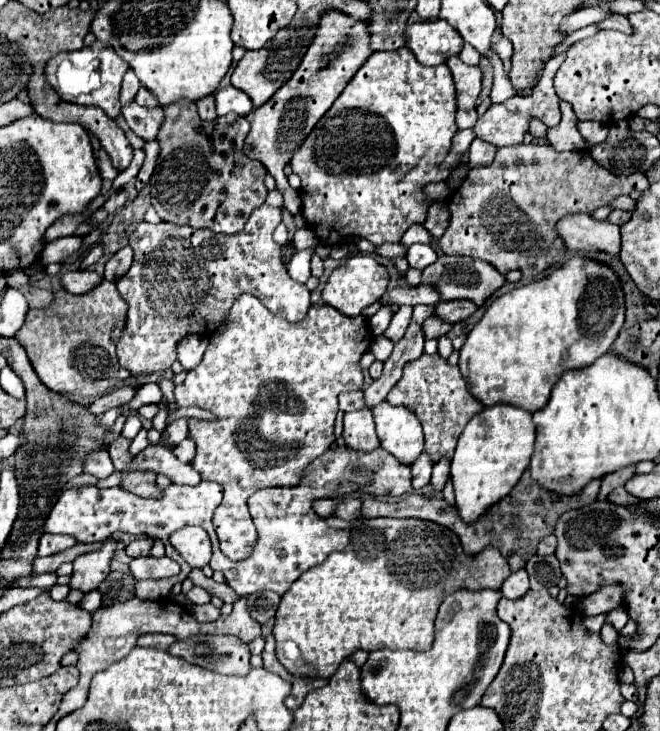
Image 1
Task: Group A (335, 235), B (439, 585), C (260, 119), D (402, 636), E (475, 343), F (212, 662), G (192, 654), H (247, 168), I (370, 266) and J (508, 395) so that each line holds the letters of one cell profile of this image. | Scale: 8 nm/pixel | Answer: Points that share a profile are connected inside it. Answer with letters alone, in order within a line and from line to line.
A
B D
C
E J
F G
H
I

